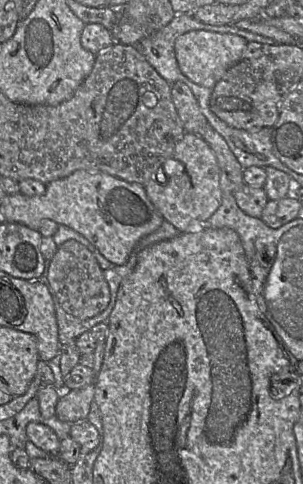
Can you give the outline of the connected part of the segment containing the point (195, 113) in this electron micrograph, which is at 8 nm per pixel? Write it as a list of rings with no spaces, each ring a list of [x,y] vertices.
[[[180,81],[171,84],[171,96],[185,131],[200,134],[209,122],[188,85]]]

